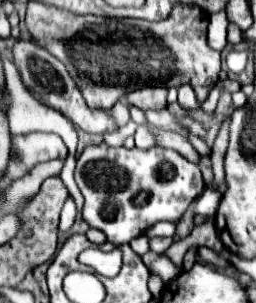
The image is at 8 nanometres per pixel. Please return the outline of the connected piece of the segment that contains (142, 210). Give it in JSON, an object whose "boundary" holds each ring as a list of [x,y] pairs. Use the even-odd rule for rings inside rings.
{"boundary":[[[104,142],[90,144],[78,156],[74,176],[84,196],[84,220],[90,228],[102,230],[116,246],[128,244],[156,222],[180,222],[182,214],[204,190],[200,168],[182,158],[176,150],[160,146],[128,150],[124,146],[112,148]]]}

